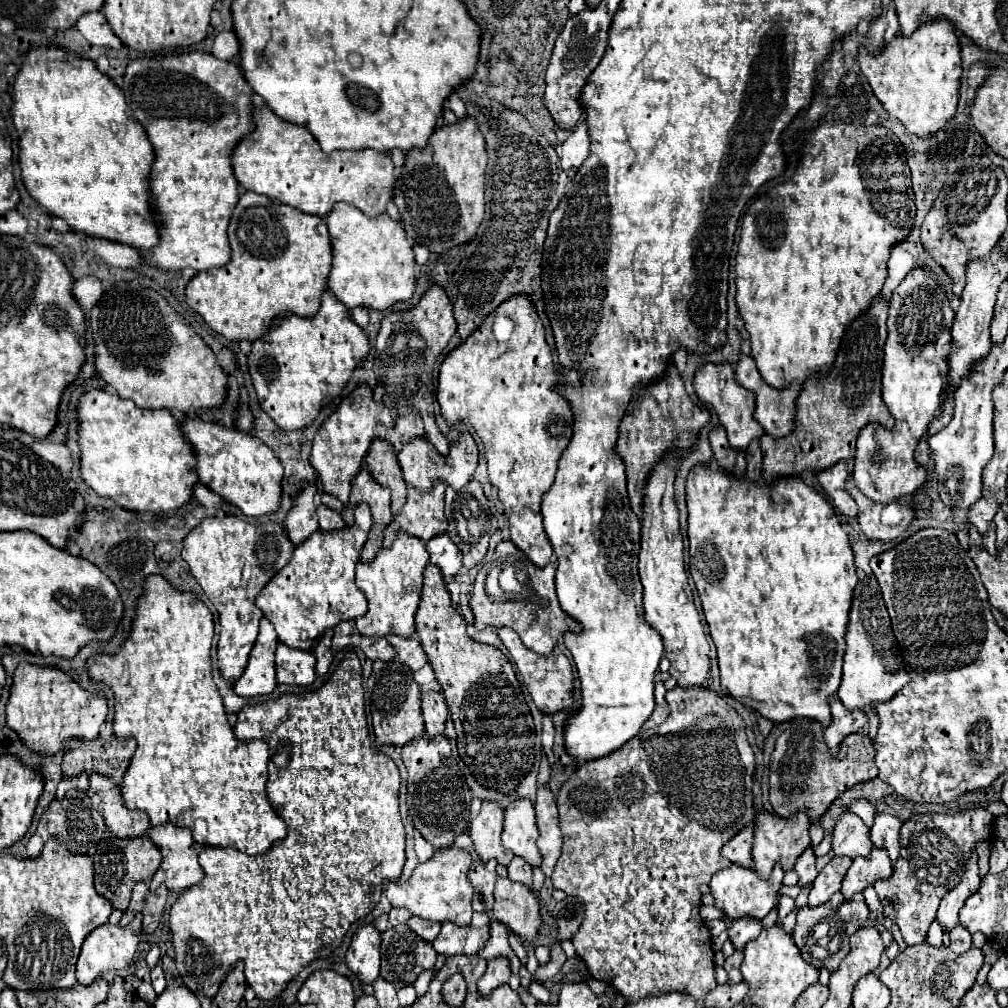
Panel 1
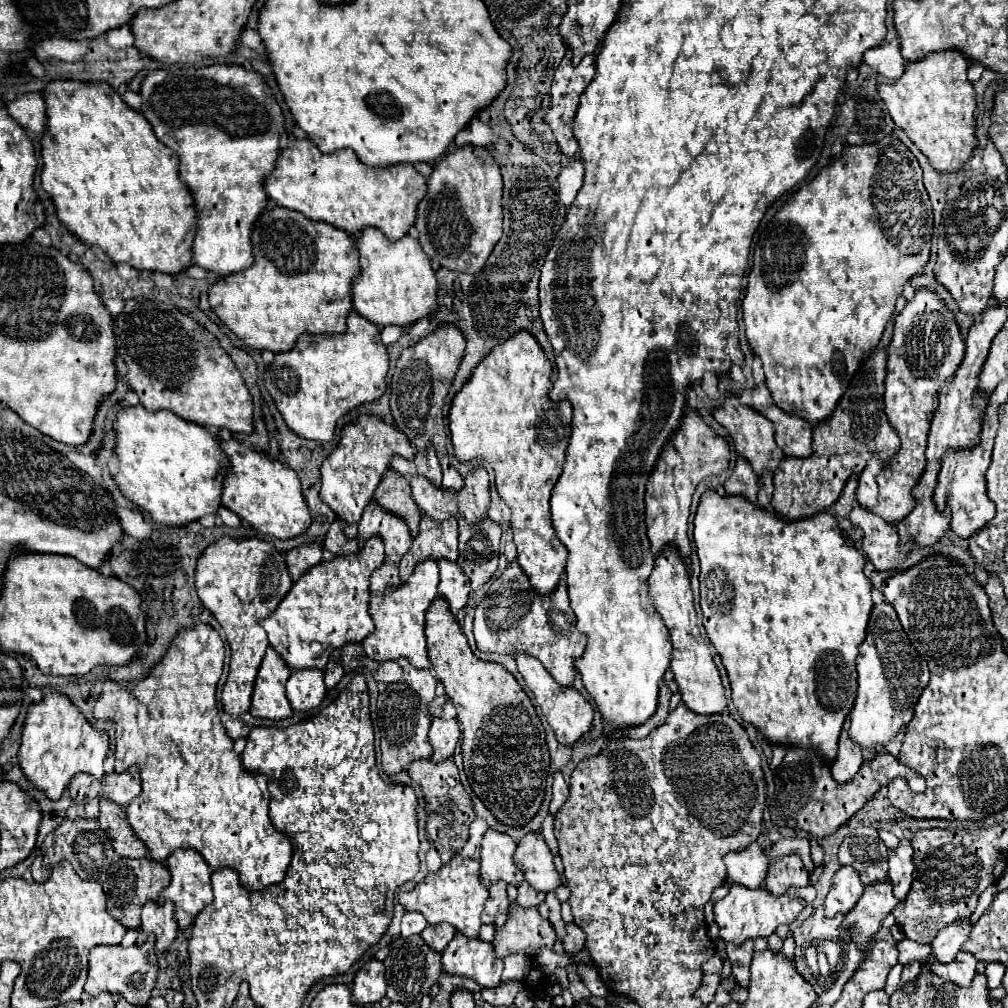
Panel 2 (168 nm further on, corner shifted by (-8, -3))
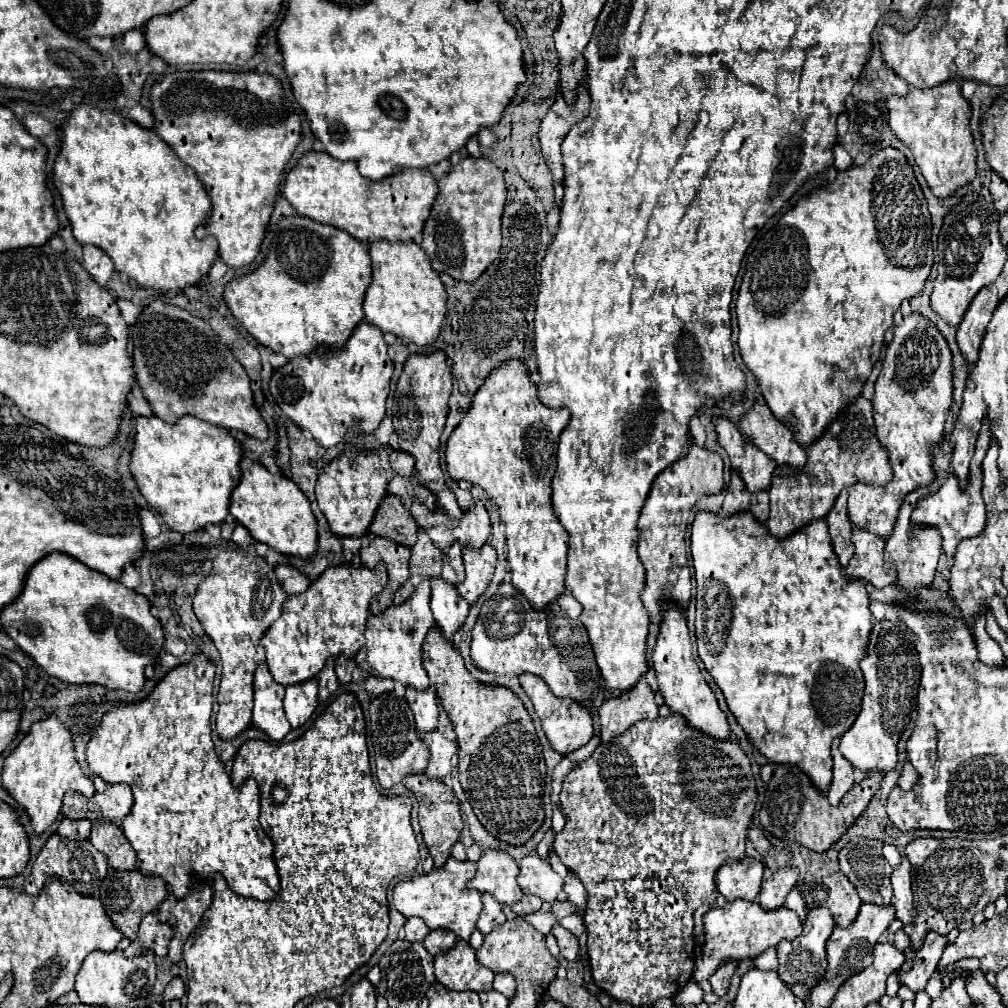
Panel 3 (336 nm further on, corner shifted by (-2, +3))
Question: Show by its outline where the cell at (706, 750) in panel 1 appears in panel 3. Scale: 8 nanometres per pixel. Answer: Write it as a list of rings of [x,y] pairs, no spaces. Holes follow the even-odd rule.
[[[670,713],[668,717],[658,717],[654,721],[638,721],[630,729],[626,729],[622,735],[612,737],[608,743],[600,743],[596,751],[582,761],[576,769],[572,769],[562,785],[560,793],[560,803],[562,803],[562,813],[566,815],[566,825],[564,829],[554,837],[554,851],[560,857],[560,861],[580,877],[582,885],[588,891],[588,905],[584,911],[584,925],[586,925],[586,935],[588,935],[588,957],[590,957],[590,969],[594,983],[608,993],[612,999],[632,1003],[634,1007],[640,1005],[652,1005],[656,999],[662,997],[674,997],[678,995],[684,985],[690,981],[694,973],[694,949],[696,949],[696,939],[694,939],[694,921],[692,913],[706,903],[716,901],[716,883],[714,875],[720,869],[720,865],[726,859],[742,859],[744,845],[746,845],[746,835],[748,827],[752,823],[754,807],[758,801],[758,791],[756,791],[756,779],[752,775],[752,765],[744,749],[740,747],[740,741],[736,737],[728,739],[716,739],[710,737],[686,723],[684,717],[678,713]]]

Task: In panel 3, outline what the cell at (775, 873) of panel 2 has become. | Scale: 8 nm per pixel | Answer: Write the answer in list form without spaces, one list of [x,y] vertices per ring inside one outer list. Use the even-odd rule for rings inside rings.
[[[780,867],[776,873],[768,875],[762,883],[762,889],[760,889],[760,895],[758,895],[758,903],[764,907],[764,909],[776,909],[776,907],[782,907],[784,905],[784,899],[786,895],[790,893],[792,885],[798,881],[798,867]]]

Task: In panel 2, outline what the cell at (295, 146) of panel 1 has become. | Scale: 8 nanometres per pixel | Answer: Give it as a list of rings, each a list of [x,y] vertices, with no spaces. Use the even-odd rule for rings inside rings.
[[[304,139],[280,151],[276,169],[264,187],[280,207],[300,211],[312,221],[326,221],[352,237],[358,237],[364,227],[376,227],[390,241],[396,241],[414,225],[418,201],[426,195],[426,177],[418,175],[414,165],[368,169],[350,149],[320,153],[312,141]]]

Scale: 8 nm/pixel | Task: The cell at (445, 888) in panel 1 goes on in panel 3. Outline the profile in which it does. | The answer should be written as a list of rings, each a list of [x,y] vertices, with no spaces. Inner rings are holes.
[[[450,857],[442,867],[434,869],[426,875],[416,875],[412,879],[404,879],[394,885],[392,899],[394,907],[404,917],[420,917],[430,929],[450,929],[460,939],[468,941],[470,933],[476,927],[478,915],[482,911],[482,895],[480,891],[468,889],[468,881],[476,873],[476,865],[472,861],[456,861]]]

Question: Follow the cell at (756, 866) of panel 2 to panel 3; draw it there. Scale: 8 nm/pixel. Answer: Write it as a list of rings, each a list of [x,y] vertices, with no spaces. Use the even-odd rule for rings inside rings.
[[[744,857],[740,861],[726,861],[716,873],[718,891],[732,899],[748,899],[754,901],[764,879],[764,863],[752,857]]]

